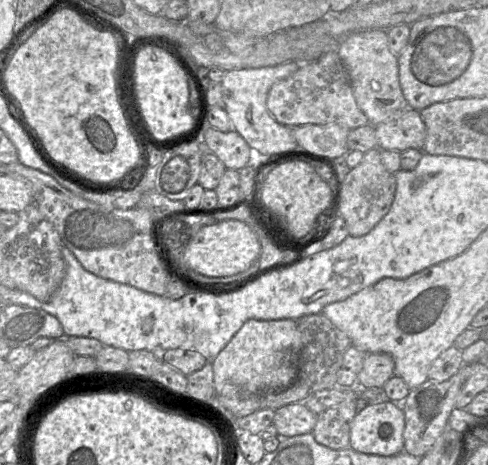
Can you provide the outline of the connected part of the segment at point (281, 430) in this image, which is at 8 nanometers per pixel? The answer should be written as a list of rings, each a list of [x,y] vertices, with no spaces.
[[[304,402],[291,403],[275,411],[273,425],[281,438],[312,433],[317,415]]]

